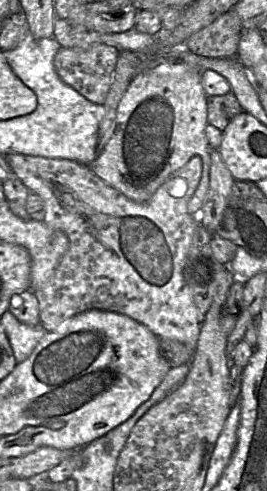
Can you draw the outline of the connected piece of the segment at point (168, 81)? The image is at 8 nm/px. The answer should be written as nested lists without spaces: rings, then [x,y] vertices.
[[[162,63],[157,65],[154,68],[139,72],[134,76],[134,78],[129,83],[121,101],[116,110],[116,117],[114,122],[114,130],[102,149],[102,151],[97,155],[97,157],[88,165],[91,171],[97,175],[100,179],[105,181],[110,186],[114,187],[120,191],[123,195],[135,202],[146,202],[149,200],[152,195],[157,191],[157,189],[165,183],[177,170],[185,166],[193,157],[199,157],[202,162],[202,177],[199,182],[199,185],[193,195],[188,201],[188,211],[194,215],[197,219],[197,216],[203,205],[208,187],[209,187],[209,170],[211,164],[211,149],[205,133],[206,126],[208,125],[207,120],[207,95],[205,94],[202,84],[201,84],[201,75],[200,71],[192,66],[189,66],[184,63]]]

